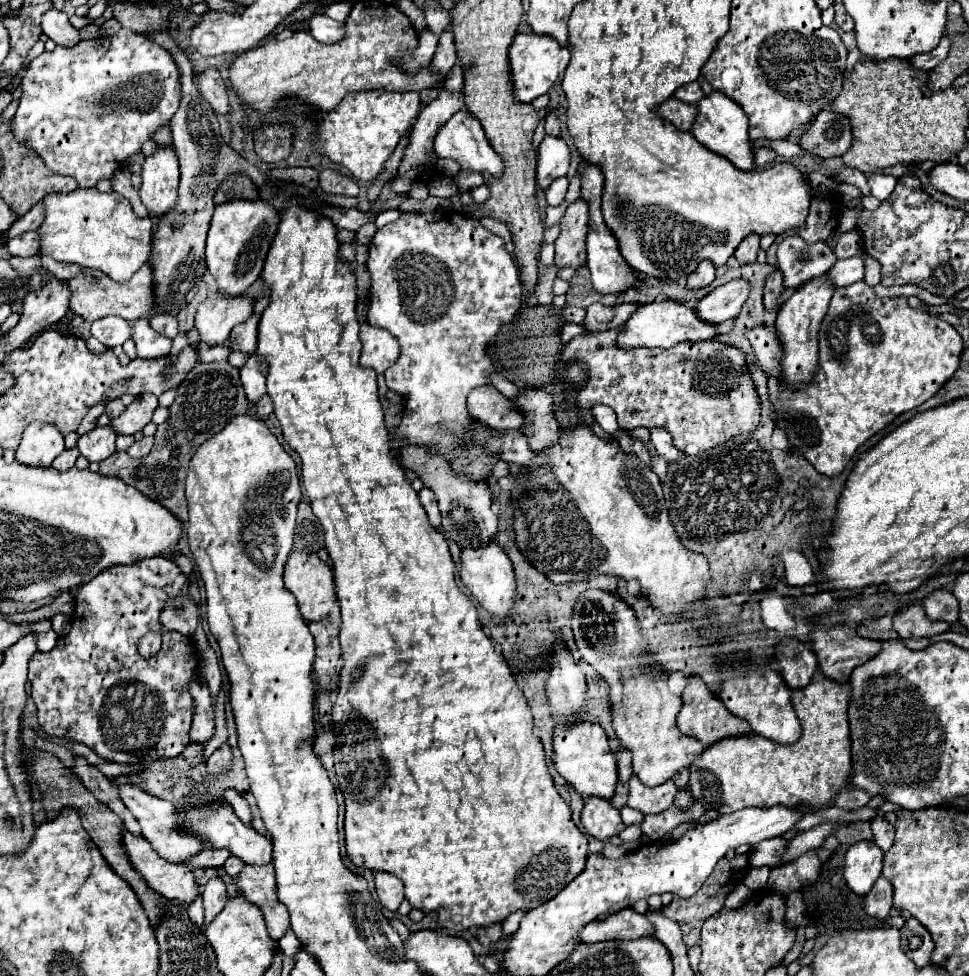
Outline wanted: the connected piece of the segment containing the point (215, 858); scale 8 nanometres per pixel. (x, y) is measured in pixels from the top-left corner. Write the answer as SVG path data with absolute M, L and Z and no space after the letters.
M204 849L204 853L200 853L200 857L194 857L188 865L190 867L222 867L226 863L226 859L232 853L228 849Z

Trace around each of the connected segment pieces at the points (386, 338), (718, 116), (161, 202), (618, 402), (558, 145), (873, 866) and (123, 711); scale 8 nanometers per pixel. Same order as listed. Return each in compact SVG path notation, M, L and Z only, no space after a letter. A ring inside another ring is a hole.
M368 323L360 325L360 341L362 341L362 353L360 353L360 365L374 369L378 375L384 373L392 363L396 363L400 345L396 337L392 337L388 331L380 327L372 327Z
M712 93L710 97L704 97L698 103L698 119L692 127L692 135L714 153L726 157L736 169L740 171L754 171L754 147L748 137L748 119L744 117L740 105L736 105L732 99L724 97L724 93Z
M156 145L156 151L144 159L140 199L150 215L160 217L178 197L178 155L174 145Z
M624 325L600 333L590 333L584 337L572 339L562 353L562 365L566 363L580 363L588 369L586 387L574 391L566 397L566 405L572 409L592 409L594 403L608 405L618 415L618 425L622 429L636 429L636 427L664 427L670 431L674 445L688 455L700 455L704 449L712 449L720 445L720 441L728 441L728 437L736 437L740 433L748 433L756 429L760 421L760 401L756 389L752 385L746 361L742 351L718 343L716 339L698 341L698 343L680 343L670 349L616 349L616 333L620 333Z
M550 137L540 143L538 151L538 171L536 171L536 185L546 191L550 183L558 177L566 177L570 165L570 149L564 139Z
M860 841L846 853L844 879L856 895L866 895L882 873L882 849L874 841Z
M148 557L132 565L116 565L74 591L76 605L70 633L58 639L52 653L32 655L28 667L32 699L38 707L38 723L48 735L70 737L90 747L98 757L120 765L178 757L184 751L190 743L188 731L192 723L188 681L198 665L198 653L188 637L164 631L160 625L164 601L176 595L188 595L188 579L178 565L166 557ZM148 631L162 631L162 649L150 661L138 655L138 641Z

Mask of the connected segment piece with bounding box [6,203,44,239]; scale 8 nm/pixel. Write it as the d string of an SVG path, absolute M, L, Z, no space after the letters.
M36 203L26 215L22 215L22 217L10 227L10 231L6 233L6 237L12 239L12 237L16 237L16 235L20 235L20 233L38 229L38 225L42 225L42 219L44 219L44 209L42 209L42 207L44 207L42 203Z

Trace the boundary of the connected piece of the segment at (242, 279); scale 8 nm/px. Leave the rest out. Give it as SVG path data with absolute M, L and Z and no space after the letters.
M230 199L222 205L216 205L212 215L208 243L206 243L206 265L208 271L216 277L218 289L228 295L244 293L262 273L268 249L278 231L280 213L266 201L256 199Z

